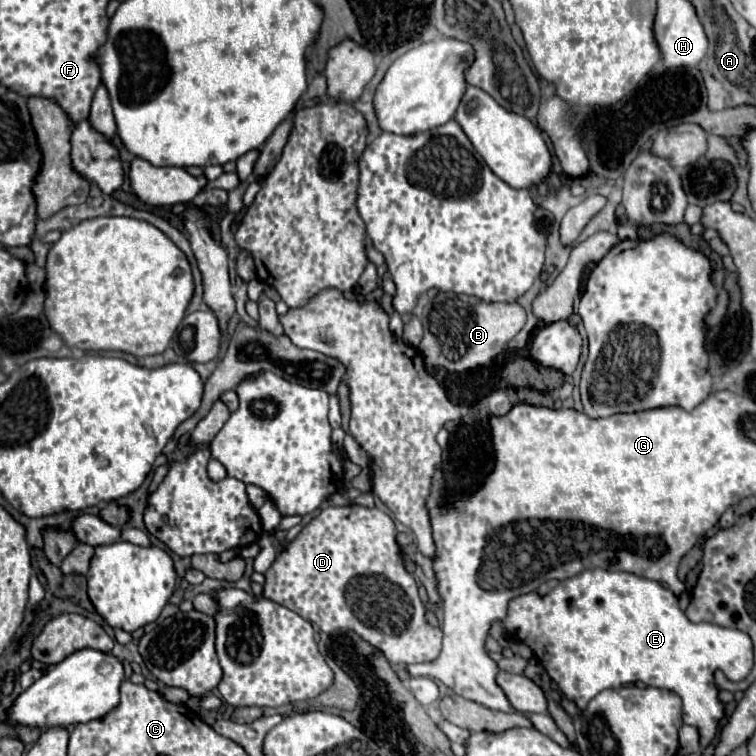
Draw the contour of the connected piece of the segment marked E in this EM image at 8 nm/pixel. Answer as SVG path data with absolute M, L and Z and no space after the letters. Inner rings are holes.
M587 569L575 577L569 577L565 581L561 581L549 595L545 595L543 599L537 595L537 593L529 593L529 595L521 595L517 599L513 599L509 603L509 613L507 613L507 619L503 621L507 631L517 637L519 641L527 643L537 659L543 663L543 667L547 669L549 677L553 681L557 681L557 685L561 687L561 691L573 699L579 709L585 709L587 703L601 691L605 689L611 689L611 687L621 687L621 685L627 685L627 683L635 683L635 681L643 681L647 683L649 687L657 687L657 689L669 689L673 693L677 693L681 699L683 699L683 721L685 725L693 725L699 729L699 743L701 747L707 747L719 733L719 721L725 717L725 705L723 701L719 699L719 689L713 681L713 673L717 669L723 669L723 673L727 675L749 675L751 667L753 667L753 643L749 639L747 633L741 633L739 629L729 629L729 627L721 627L721 625L713 625L713 623L691 623L685 613L679 609L678 598L671 593L667 587L663 587L661 583L657 581L651 581L651 579L645 579L645 577L637 577L637 575L631 575L631 573L621 573L621 571L605 571L605 569Z

